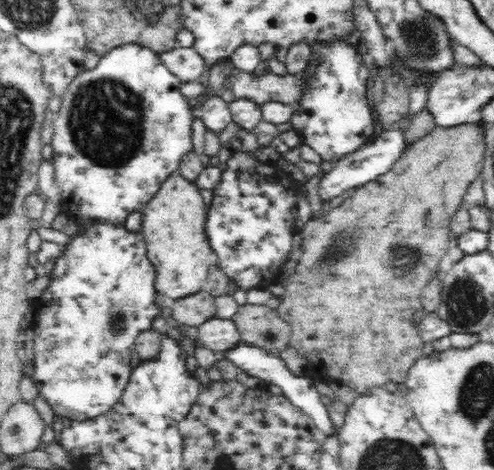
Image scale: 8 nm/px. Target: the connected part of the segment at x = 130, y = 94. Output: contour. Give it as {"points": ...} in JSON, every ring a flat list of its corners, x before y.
{"points":[[130,43,123,44,111,49,98,61,95,68,81,72,68,85,62,103,58,111,59,117,51,121,54,129,51,146,53,149,53,167,55,169,55,181,60,189,62,203,61,212,63,215,75,220,77,226,83,224,85,220,105,219,114,221,114,224,123,224,127,217,133,211,140,211,144,205,152,198,154,193,159,189,161,182,175,170,178,169,178,161,185,155,186,151,193,148,191,140,191,125,196,118,195,111,189,104,188,100,181,93,182,81,171,72,170,68,162,62,160,54,149,46,143,44]]}

